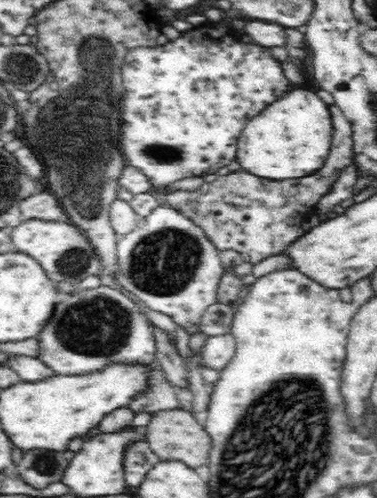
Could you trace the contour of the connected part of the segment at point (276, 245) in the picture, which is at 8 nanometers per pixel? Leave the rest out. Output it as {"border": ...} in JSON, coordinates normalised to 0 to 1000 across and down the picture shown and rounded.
{"border":[[[878,217],[883,225],[883,297],[862,333],[841,345],[857,357],[782,357],[782,361],[698,361],[687,353],[660,349],[655,341],[618,345],[602,353],[549,357],[525,382],[501,386],[443,386],[414,390],[419,406],[435,402],[454,418],[480,424],[491,434],[523,446],[544,460],[557,480],[584,502],[623,502],[650,526],[687,530],[692,522],[751,506],[761,490],[782,486],[798,474],[798,450],[809,430],[836,422],[836,410],[883,378],[894,353],[926,329],[942,325],[936,305],[936,261],[920,237],[899,217]]]}

